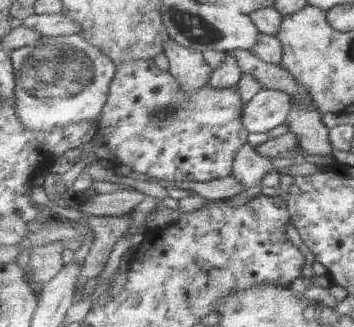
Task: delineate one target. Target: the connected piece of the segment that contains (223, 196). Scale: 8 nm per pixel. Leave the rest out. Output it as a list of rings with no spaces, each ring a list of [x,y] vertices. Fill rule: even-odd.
[[[233,175],[212,181],[182,181],[180,185],[206,200],[226,200],[247,190]]]

